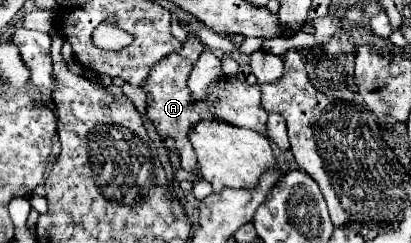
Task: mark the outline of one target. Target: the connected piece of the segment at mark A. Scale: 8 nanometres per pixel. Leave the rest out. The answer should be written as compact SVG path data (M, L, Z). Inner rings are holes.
M188 32L186 42L182 42L182 48L174 54L168 54L164 60L160 60L158 64L154 64L154 68L150 68L150 76L146 78L146 84L142 86L146 92L146 114L148 120L154 124L158 136L170 136L176 142L176 148L180 152L180 162L182 168L192 172L192 168L196 166L196 152L188 140L188 132L202 120L222 120L240 128L252 128L256 132L266 132L266 118L268 112L260 106L260 86L254 84L246 84L242 80L238 80L236 76L222 76L218 82L214 82L206 96L202 100L194 100L194 96L188 90L188 76L198 60L198 56L202 54L204 44L198 40L196 34Z

